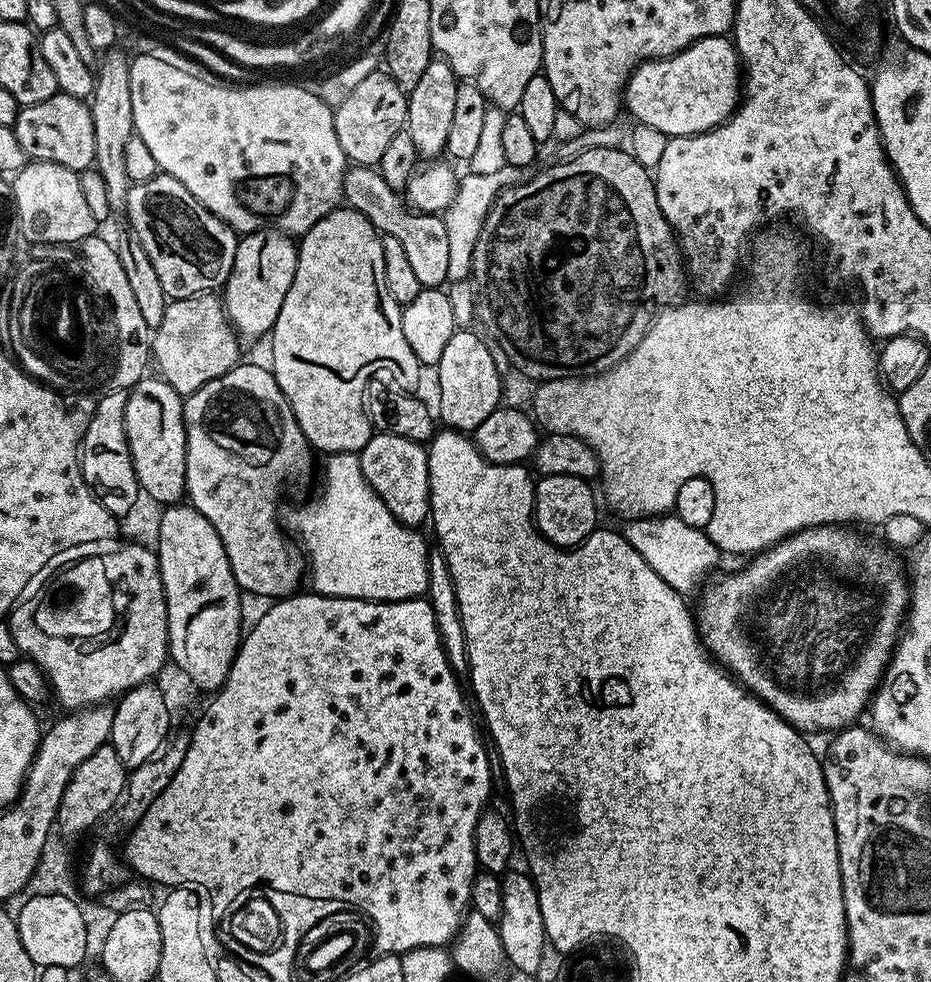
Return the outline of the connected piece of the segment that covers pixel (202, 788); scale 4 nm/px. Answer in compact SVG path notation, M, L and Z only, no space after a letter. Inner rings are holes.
M308 590L308 591L305 591L305 592L306 592L306 594L305 594L305 596L300 596L300 595L301 595L301 594L293 594L293 595L291 595L291 596L286 596L286 597L283 597L283 598L280 598L280 599L277 599L277 600L276 600L276 601L275 601L275 603L273 603L273 604L276 604L276 605L274 605L274 606L273 606L273 608L272 608L272 609L270 609L270 610L269 610L269 612L264 612L264 613L262 613L262 614L261 614L261 616L260 616L260 621L258 621L258 622L257 622L257 624L256 624L256 625L254 625L254 626L253 626L253 628L252 628L252 629L250 629L250 630L249 630L249 632L248 632L248 629L247 629L247 631L245 631L245 632L244 632L244 633L243 633L243 636L242 636L242 639L241 639L241 641L240 641L240 649L238 649L238 650L237 650L237 651L236 651L236 657L235 657L235 658L234 658L234 662L233 662L233 663L232 663L232 665L231 665L231 666L230 666L230 674L229 674L229 675L228 675L228 677L227 677L227 678L226 678L226 682L225 682L225 683L224 683L224 684L223 684L223 685L222 685L222 687L221 687L221 688L219 688L219 690L218 690L218 691L217 691L217 692L216 692L216 693L215 693L215 695L213 695L213 696L212 696L212 697L211 697L211 699L209 699L209 700L212 700L212 699L213 699L213 700L212 700L212 701L210 701L210 702L209 702L209 704L208 704L208 709L206 709L206 710L205 710L205 712L204 712L204 717L202 717L202 718L201 718L201 720L200 720L200 721L198 721L198 722L197 722L197 724L196 724L196 728L195 728L195 727L193 727L193 728L192 728L192 729L191 729L191 734L192 734L192 741L191 741L191 742L190 742L190 750L186 750L186 758L182 758L182 766L178 766L178 774L174 774L174 778L170 778L170 786L166 786L166 790L162 790L162 794L158 794L158 798L154 798L154 802L153 802L153 803L152 803L152 805L150 805L150 806L149 806L149 808L148 808L148 809L147 809L147 810L146 810L146 814L142 814L142 818L141 818L141 819L140 819L140 822L139 822L139 824L137 824L137 825L136 825L136 827L135 827L135 828L133 828L133 829L132 829L132 831L131 831L131 832L129 832L129 833L128 833L128 835L127 835L127 837L126 837L126 839L125 839L125 840L124 840L124 841L123 841L123 844L124 844L124 843L125 843L125 844L124 844L124 856L125 856L125 858L126 858L126 859L128 859L128 864L129 864L129 866L130 866L130 867L132 867L132 868L133 868L133 870L134 870L134 871L136 871L136 872L133 872L133 873L135 873L135 875L136 875L136 876L137 876L137 877L139 877L139 879L141 879L141 880L143 880L143 881L145 881L145 882L151 882L151 883L152 883L152 884L153 884L153 885L156 885L156 886L159 886L159 884L168 884L168 885L167 885L167 886L183 886L183 885L185 885L185 884L203 884L203 885L205 885L205 886L210 886L210 888L211 888L211 891L212 891L212 892L213 892L213 893L215 893L215 895L216 895L216 896L217 896L217 897L219 897L219 898L232 898L232 892L236 892L236 888L242 888L242 887L243 887L243 886L244 886L244 884L256 884L256 880L264 880L264 884L276 884L276 888L288 888L288 892L304 892L304 896L336 896L336 900L352 900L352 904L360 904L360 908L368 908L368 912L372 912L372 916L373 916L373 918L374 918L374 923L376 923L376 924L377 924L377 925L378 925L378 942L379 942L379 943L380 943L380 951L381 951L381 953L384 953L384 954L403 954L403 953L406 953L406 952L409 952L409 951L410 951L410 950L414 950L414 949L415 949L415 948L444 948L444 947L445 947L445 946L448 946L448 945L451 945L451 943L452 943L452 941L453 941L453 940L455 940L455 938L456 938L456 932L457 932L457 931L458 931L458 929L460 929L460 926L461 926L461 924L463 924L463 923L464 923L464 917L465 917L465 916L467 916L467 915L469 915L469 912L470 912L470 905L471 905L471 902L472 902L472 883L473 883L473 882L474 882L474 878L475 878L475 877L476 877L476 873L477 873L477 871L478 871L478 865L477 865L477 862L476 862L476 851L475 851L475 850L474 850L474 830L475 830L475 829L476 829L476 827L477 827L477 826L478 826L478 818L479 818L479 817L480 817L480 814L481 814L481 812L483 812L483 811L485 811L485 809L487 809L487 808L488 808L488 807L489 807L489 804L488 804L488 795L490 795L490 794L491 794L491 792L492 792L492 764L491 764L491 762L490 762L490 761L488 761L488 752L487 752L487 750L486 750L486 749L484 749L484 744L483 744L483 742L482 742L482 741L480 741L480 736L479 736L479 734L478 734L478 733L476 733L476 724L475 724L475 722L474 722L474 721L472 721L472 712L473 712L473 709L472 709L472 708L471 708L471 707L470 707L470 704L469 704L469 708L470 708L470 709L468 709L468 704L467 704L467 702L466 702L466 701L464 701L464 692L463 692L463 690L462 690L462 689L460 689L460 684L459 684L459 682L458 682L458 681L456 681L456 680L459 680L459 679L458 679L458 673L456 673L456 671L455 671L455 670L453 670L453 669L452 669L452 667L451 667L451 666L450 666L450 662L449 662L449 661L448 661L448 659L447 659L447 658L446 658L446 654L445 654L445 653L444 653L444 647L443 647L443 646L442 646L442 642L441 642L441 641L440 641L440 635L439 635L439 634L438 634L438 626L437 626L437 625L436 625L436 619L435 619L435 618L434 618L434 610L433 610L433 609L432 609L432 606L431 606L431 603L429 603L429 601L428 601L428 600L427 600L427 599L424 599L424 598L417 598L417 599L415 599L415 600L359 600L359 599L358 599L358 598L342 598L342 597L341 597L341 596L317 596L317 595L316 595L316 593L315 593L315 592L313 592L313 591L311 591L311 590Z

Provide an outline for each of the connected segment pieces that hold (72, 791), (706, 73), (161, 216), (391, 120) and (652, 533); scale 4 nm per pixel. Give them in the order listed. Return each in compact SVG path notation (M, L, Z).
M106 743L98 750L94 750L94 754L90 754L90 758L86 758L86 762L82 762L78 770L74 770L62 794L60 809L56 815L56 823L61 828L62 836L71 838L71 836L80 836L83 832L91 833L119 802L125 783L125 766L118 758L116 751L112 749L111 743Z
M727 35L722 36L707 36L702 38L698 42L694 42L686 50L682 50L678 54L673 56L667 56L661 60L646 60L643 64L638 65L635 70L628 76L628 82L624 86L622 93L622 104L629 112L630 115L636 119L637 125L645 124L654 129L655 132L660 132L665 138L671 138L674 136L693 136L694 134L702 134L703 132L709 132L711 128L716 128L720 124L724 124L732 117L733 112L736 111L740 101L742 99L742 65L740 57L736 55L736 45Z
M157 174L141 184L132 184L128 190L128 211L126 220L132 223L131 235L142 242L150 262L154 262L154 270L158 270L158 282L162 282L162 290L169 300L181 300L198 296L202 292L211 292L219 289L228 281L230 270L234 266L236 241L238 234L222 218L218 218L178 178Z
M377 70L366 74L365 80L346 97L346 102L338 105L334 111L336 113L338 142L342 142L342 150L348 155L349 161L356 166L376 166L379 165L382 154L386 151L386 146L393 141L394 134L406 128L408 97L398 86L398 82L394 82L394 78L388 75L387 71Z
M675 514L641 516L629 519L625 524L628 525L622 528L624 539L630 542L630 546L634 546L634 550L638 550L638 554L642 554L646 566L650 566L650 570L654 570L654 574L658 574L658 578L662 578L662 582L669 584L675 592L688 594L691 588L698 587L699 589L713 575L711 572L715 570L716 563L722 559L720 549L714 546L714 542L710 542L707 531L694 526L686 526L686 522L682 522Z

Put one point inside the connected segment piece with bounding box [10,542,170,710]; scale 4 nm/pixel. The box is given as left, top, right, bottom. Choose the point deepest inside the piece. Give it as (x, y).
(80, 676)

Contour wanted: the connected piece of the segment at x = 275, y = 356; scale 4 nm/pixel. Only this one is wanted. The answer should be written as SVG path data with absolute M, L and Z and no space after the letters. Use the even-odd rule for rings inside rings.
M337 206L330 214L326 214L326 218L322 218L310 231L299 237L294 282L290 282L290 290L286 290L286 302L282 302L282 310L278 310L278 318L270 333L270 341L272 340L270 371L272 377L278 382L282 394L286 394L286 398L294 410L294 418L298 418L298 426L302 426L302 434L315 451L317 448L318 451L324 452L323 454L333 452L355 452L358 454L364 449L366 442L370 442L370 438L374 435L374 425L369 409L366 407L364 387L367 386L371 376L376 376L379 372L389 372L401 384L397 384L401 389L415 389L412 387L420 380L422 365L414 354L414 350L410 350L410 345L406 343L406 334L402 334L401 311L402 306L398 302L394 302L394 294L390 294L390 290L386 287L386 258L382 258L381 233L377 232L376 227L362 214L358 214L347 206Z

